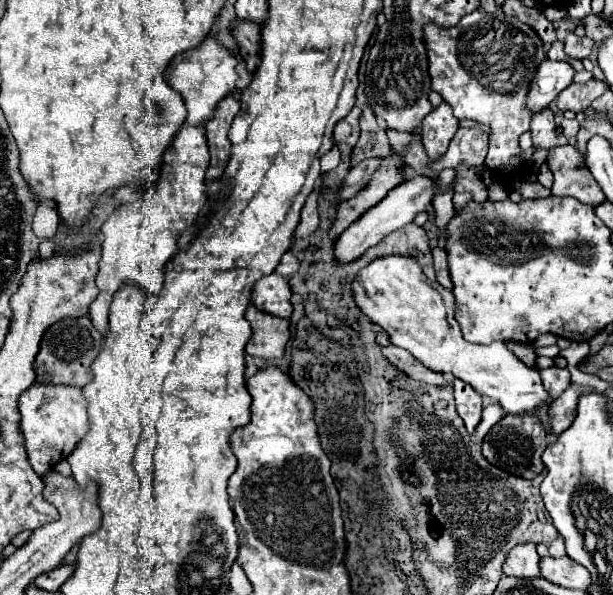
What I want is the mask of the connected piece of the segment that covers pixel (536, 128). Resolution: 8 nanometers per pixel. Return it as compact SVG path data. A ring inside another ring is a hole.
M548 107L534 113L532 123L530 123L530 133L532 133L534 147L552 149L556 145L566 145L566 139L558 139L558 135L554 133L554 127L556 127L554 113Z

